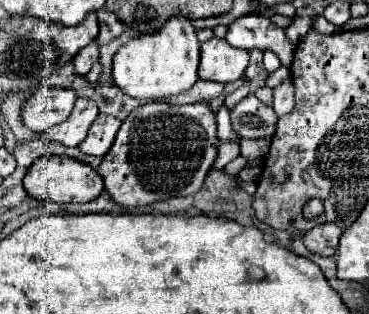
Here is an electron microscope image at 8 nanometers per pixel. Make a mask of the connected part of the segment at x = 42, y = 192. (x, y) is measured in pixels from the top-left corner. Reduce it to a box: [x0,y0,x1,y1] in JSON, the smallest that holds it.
[24,155,104,203]

